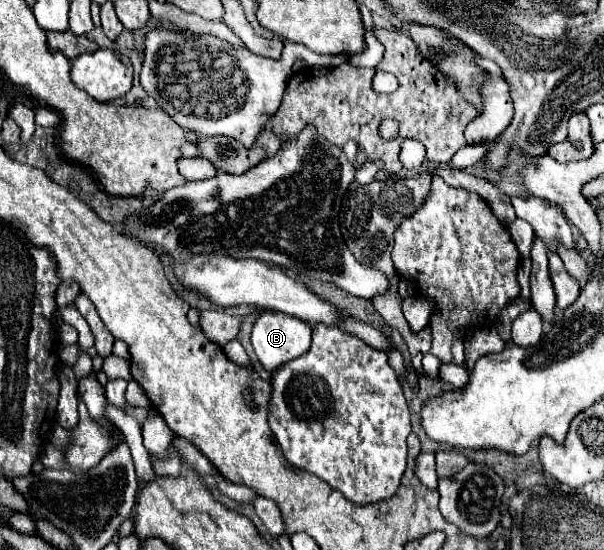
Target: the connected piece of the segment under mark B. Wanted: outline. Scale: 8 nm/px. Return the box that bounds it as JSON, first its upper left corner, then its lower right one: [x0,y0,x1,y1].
[250,311,312,373]

